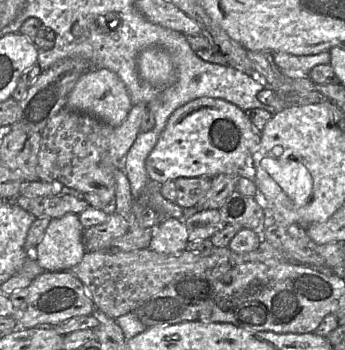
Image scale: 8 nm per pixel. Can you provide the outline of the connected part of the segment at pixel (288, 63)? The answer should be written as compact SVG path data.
M273 52L273 60L280 71L289 78L305 78L313 67L329 64L329 52L315 55L292 55L284 52Z

